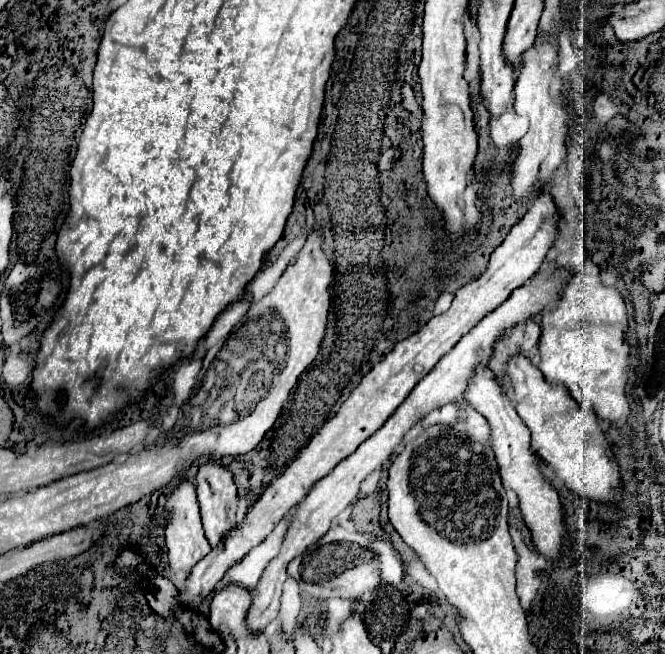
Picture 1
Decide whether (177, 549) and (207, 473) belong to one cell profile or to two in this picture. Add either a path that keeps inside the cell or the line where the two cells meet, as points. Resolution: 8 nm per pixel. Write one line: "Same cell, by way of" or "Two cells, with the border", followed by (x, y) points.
Two cells, with the border (193, 482), (196, 485), (197, 499), (199, 502), (204, 532), (206, 538), (208, 539), (208, 542), (211, 544), (212, 547)

